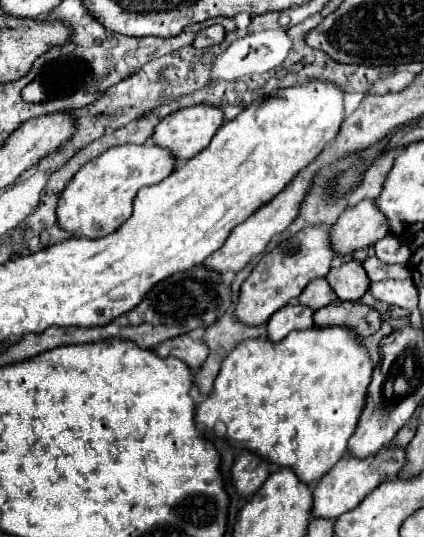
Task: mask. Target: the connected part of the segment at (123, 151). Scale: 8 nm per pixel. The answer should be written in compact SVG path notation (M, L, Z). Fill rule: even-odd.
M153 143L145 145L119 145L111 147L103 155L85 163L73 177L73 181L65 187L59 205L57 217L59 225L79 237L105 237L117 231L133 211L133 199L137 191L145 185L155 185L169 177L175 171L177 159L169 149L163 149Z

